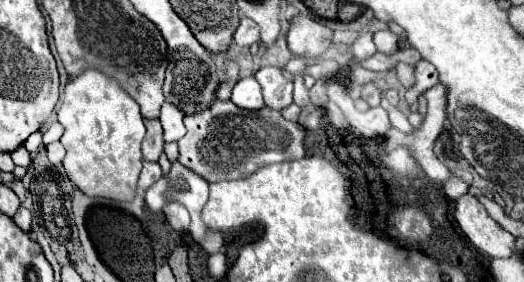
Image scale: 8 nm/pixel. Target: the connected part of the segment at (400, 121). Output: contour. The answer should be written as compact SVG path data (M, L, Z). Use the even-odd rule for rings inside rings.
M385 103L383 107L389 111L389 119L391 119L391 125L393 125L393 127L397 127L397 129L401 129L401 131L407 131L407 133L413 131L411 123L407 121L407 117L405 117L403 113L399 113L397 107L393 107L391 103Z

